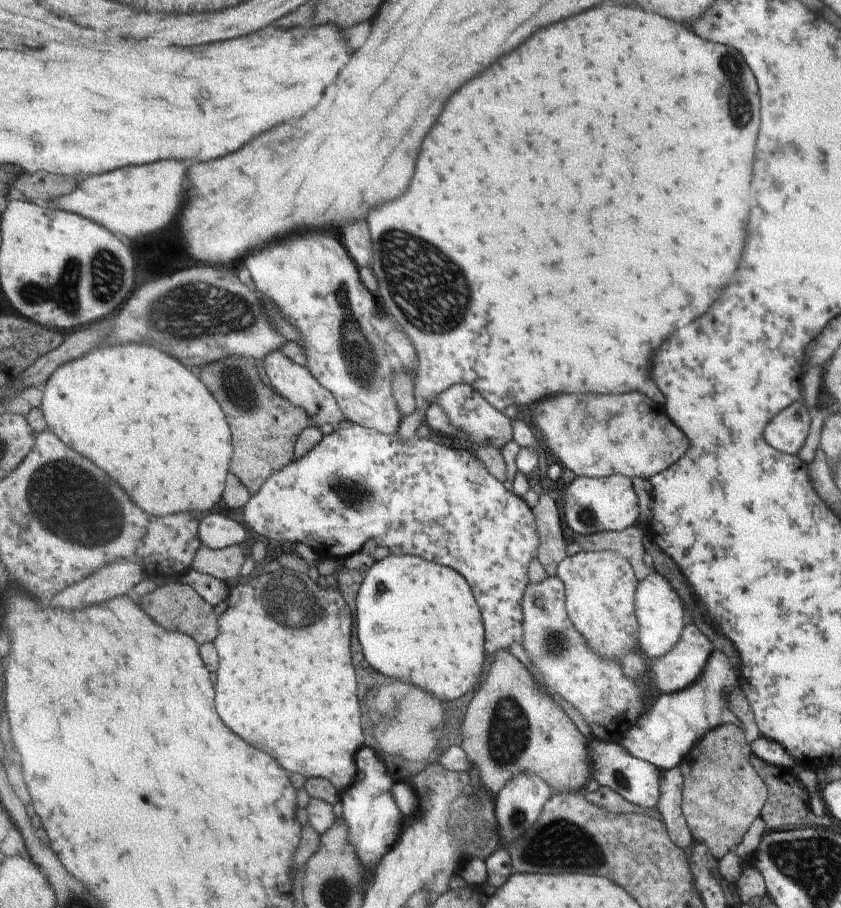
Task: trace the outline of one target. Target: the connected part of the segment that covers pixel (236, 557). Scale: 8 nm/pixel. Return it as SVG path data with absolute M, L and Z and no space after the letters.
M202 544L192 562L192 568L233 584L240 580L239 574L247 555L248 549L245 545L213 550Z

